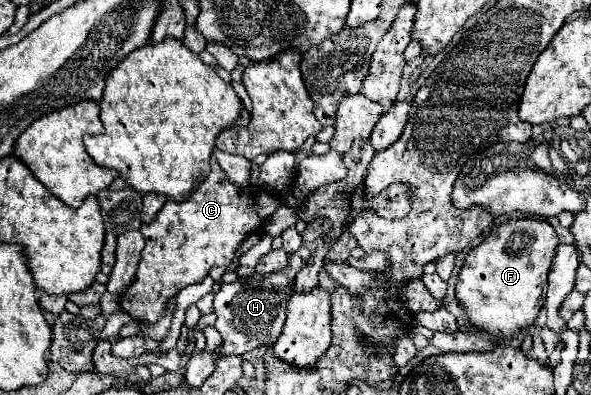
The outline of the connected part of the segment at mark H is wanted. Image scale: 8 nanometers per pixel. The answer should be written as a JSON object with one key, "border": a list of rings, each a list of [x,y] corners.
{"border":[[[301,247],[297,253],[288,255],[287,269],[273,275],[253,275],[247,279],[237,279],[235,283],[223,283],[215,293],[215,315],[217,329],[223,337],[221,351],[223,355],[247,353],[259,345],[277,341],[285,323],[285,307],[295,275],[305,267],[311,251]]]}

